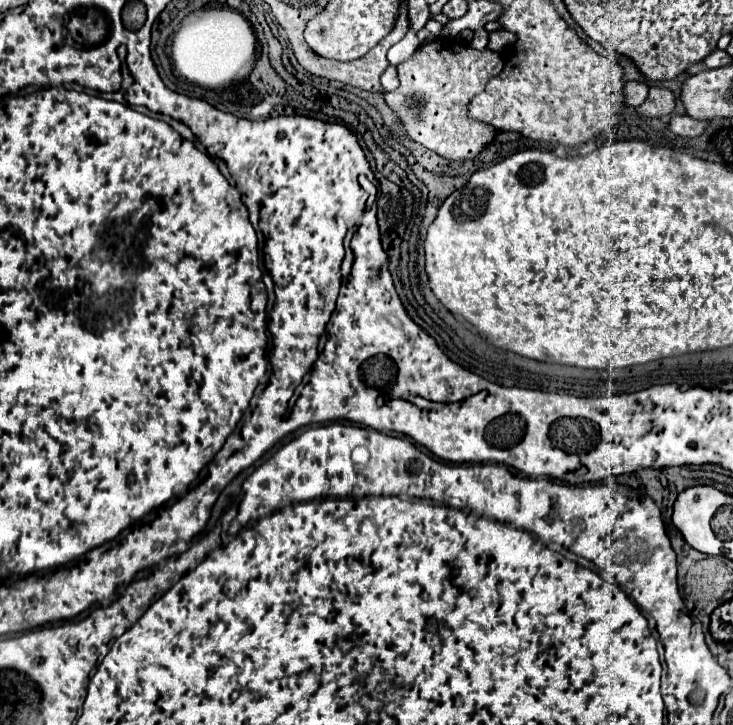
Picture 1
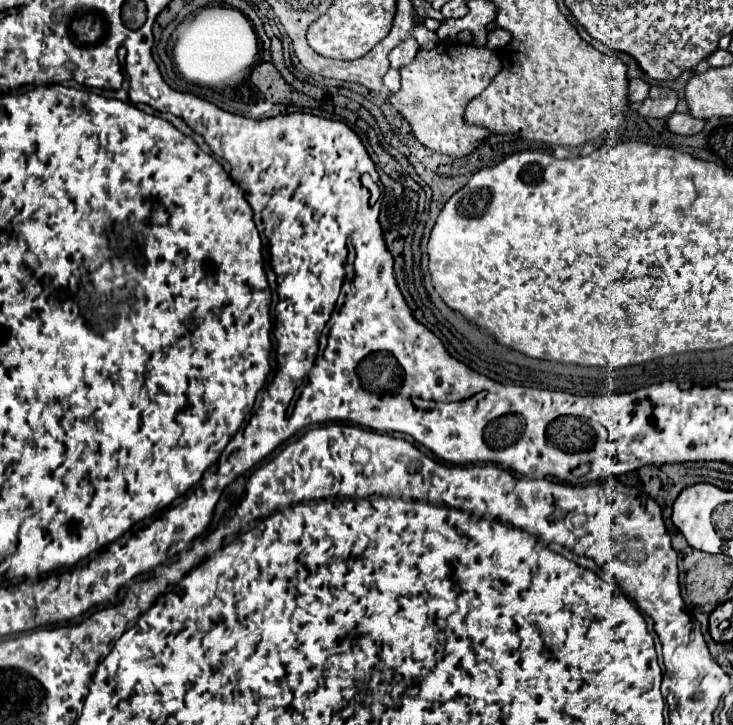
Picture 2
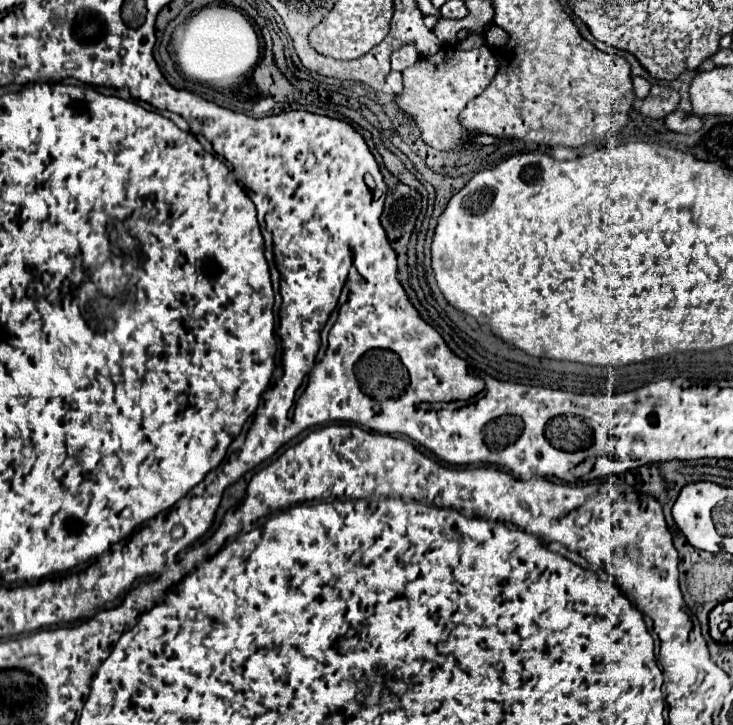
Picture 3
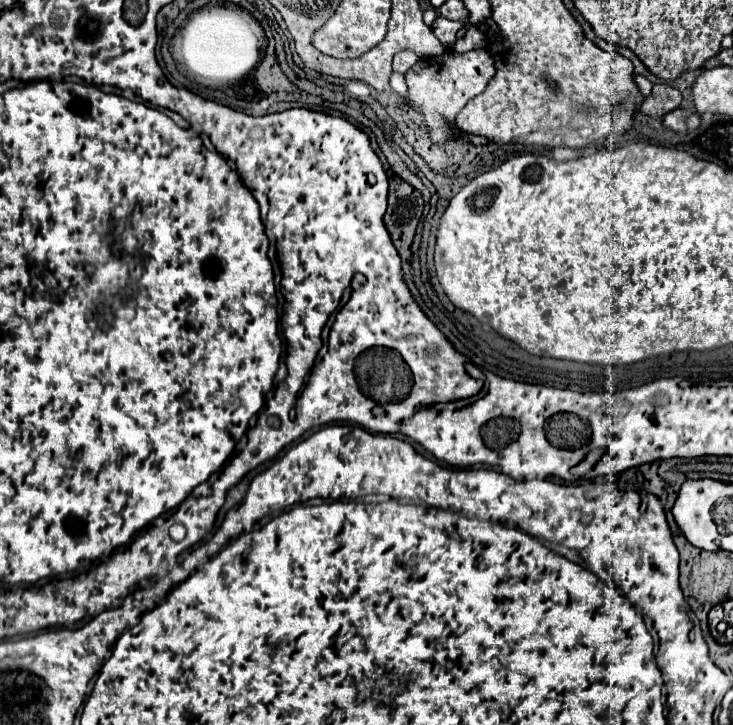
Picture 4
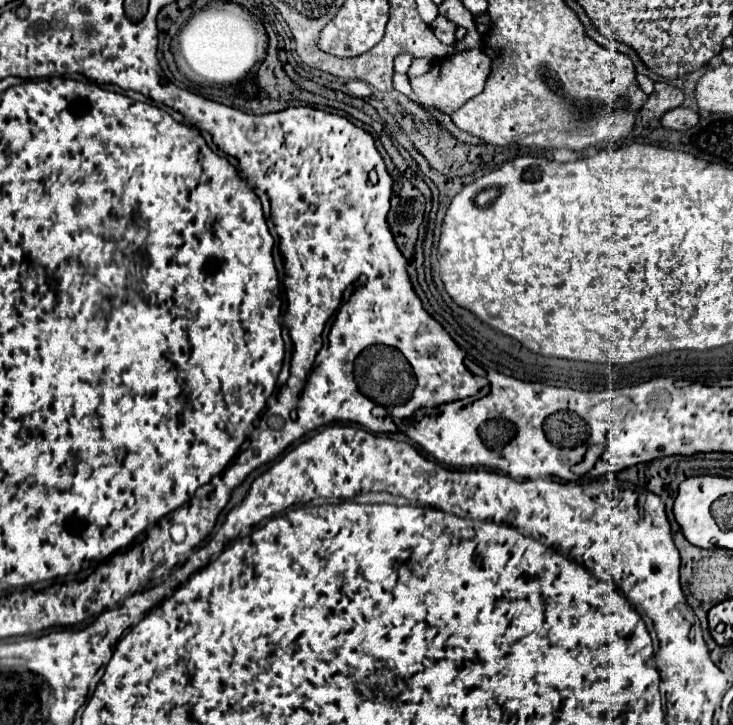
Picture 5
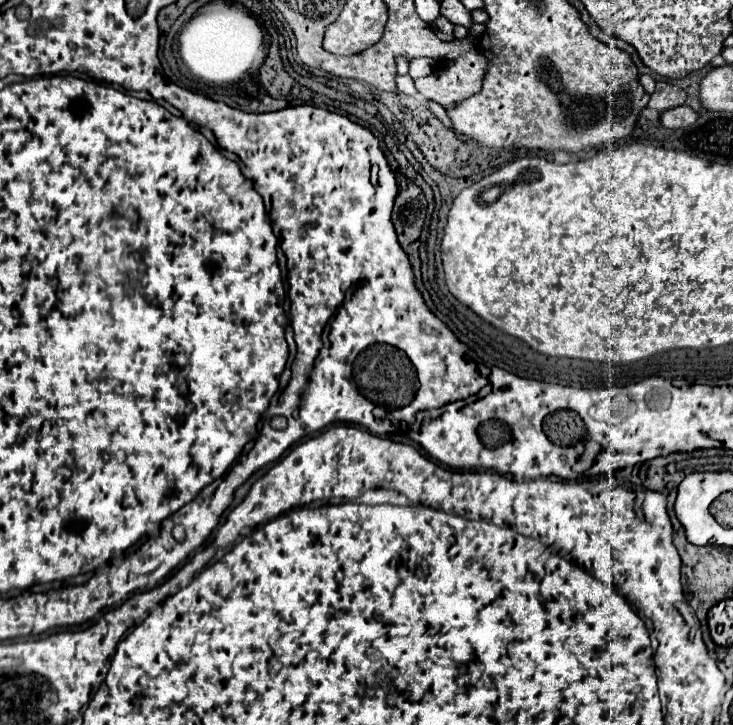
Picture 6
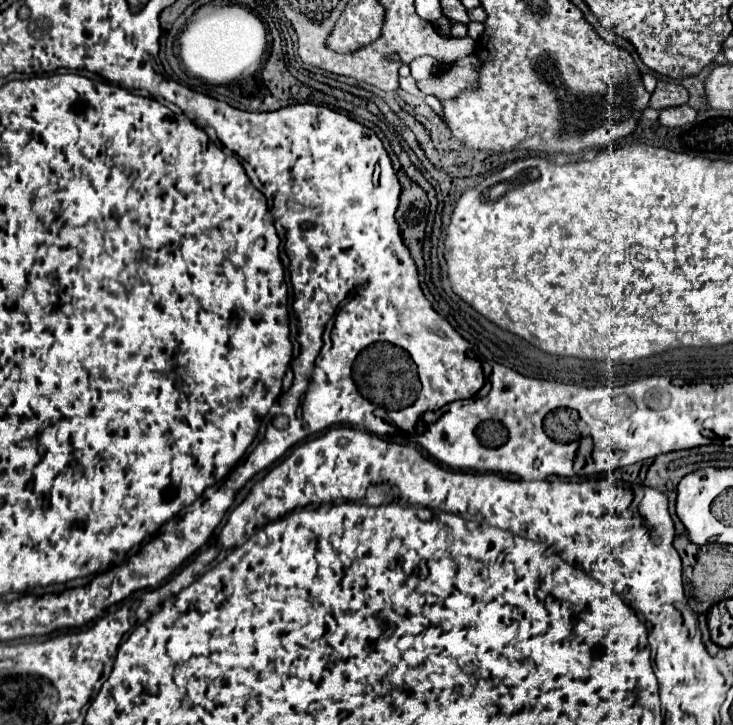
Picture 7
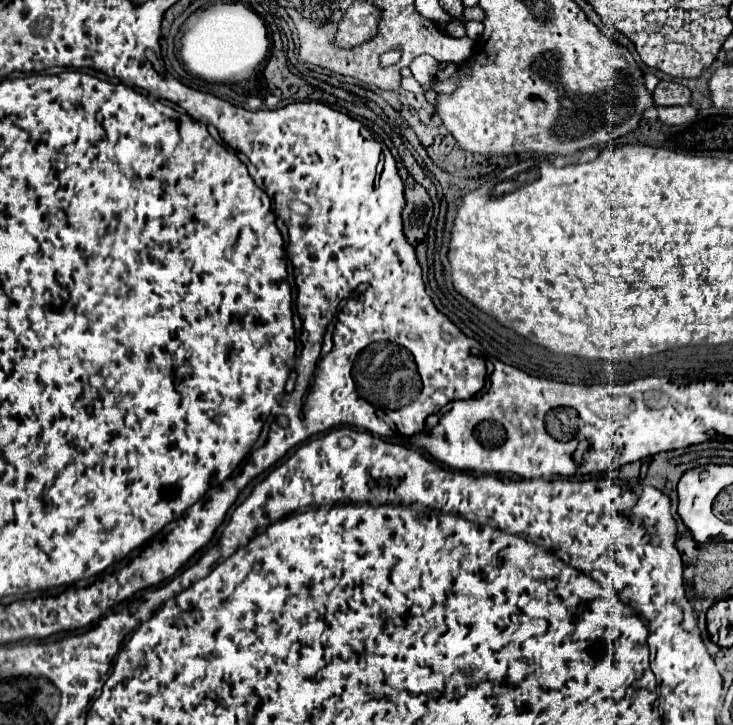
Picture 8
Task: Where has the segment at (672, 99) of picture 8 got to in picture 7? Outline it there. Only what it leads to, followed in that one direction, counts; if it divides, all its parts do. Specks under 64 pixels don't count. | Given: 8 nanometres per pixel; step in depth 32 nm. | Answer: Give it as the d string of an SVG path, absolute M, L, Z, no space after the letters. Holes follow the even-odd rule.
M658 80L656 90L652 92L652 98L650 98L650 106L656 110L670 108L670 106L682 106L688 102L688 96L690 94L682 84Z

